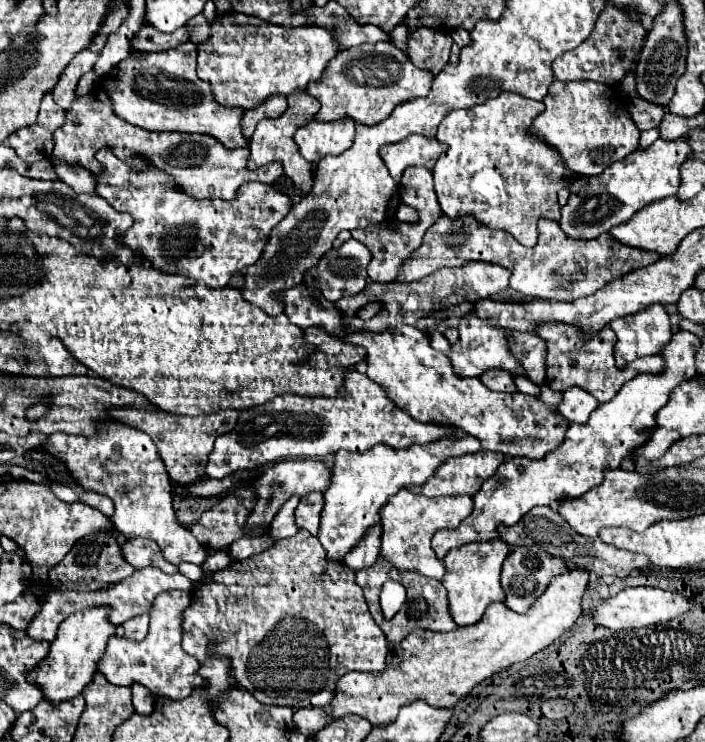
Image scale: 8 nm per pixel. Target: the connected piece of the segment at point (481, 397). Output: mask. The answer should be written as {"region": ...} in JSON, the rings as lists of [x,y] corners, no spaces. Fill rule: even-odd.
{"region":[[[398,324],[386,332],[360,332],[344,336],[354,346],[368,350],[368,378],[384,384],[388,396],[400,404],[418,422],[446,422],[454,424],[482,442],[484,450],[494,450],[508,456],[526,456],[542,460],[552,448],[560,446],[568,420],[552,410],[560,402],[560,394],[542,386],[540,398],[518,394],[504,394],[488,390],[478,378],[456,380],[448,358],[442,352],[430,348],[430,338],[422,330],[406,324]]]}

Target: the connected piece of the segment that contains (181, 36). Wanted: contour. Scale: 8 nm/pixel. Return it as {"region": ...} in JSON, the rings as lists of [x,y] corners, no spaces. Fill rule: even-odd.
{"region":[[[142,26],[130,40],[130,48],[136,48],[140,52],[168,50],[168,48],[176,48],[188,40],[190,40],[190,30],[186,30],[186,28],[178,28],[172,34],[162,34],[162,32],[156,32],[156,28],[152,28],[152,26],[150,28]]]}

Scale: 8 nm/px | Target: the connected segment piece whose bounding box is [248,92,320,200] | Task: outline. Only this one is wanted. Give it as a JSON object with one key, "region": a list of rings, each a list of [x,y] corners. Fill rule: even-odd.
{"region":[[[296,92],[296,96],[290,96],[288,98],[288,108],[286,112],[280,116],[280,118],[268,118],[268,120],[262,120],[258,126],[256,126],[256,132],[252,136],[252,142],[250,142],[250,158],[248,158],[248,168],[260,168],[264,164],[270,164],[270,162],[280,162],[282,168],[284,168],[284,176],[290,178],[290,182],[284,182],[282,184],[282,194],[286,194],[288,198],[304,198],[310,194],[312,186],[314,186],[314,176],[312,176],[312,164],[306,162],[300,152],[298,152],[298,146],[294,142],[294,134],[298,128],[306,126],[314,114],[318,112],[320,108],[320,102],[314,98],[314,96],[308,96],[306,92]]]}

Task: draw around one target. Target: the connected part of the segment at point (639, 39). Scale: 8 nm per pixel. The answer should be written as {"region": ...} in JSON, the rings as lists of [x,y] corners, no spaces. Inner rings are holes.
{"region":[[[606,4],[598,16],[596,26],[594,26],[592,34],[588,36],[588,40],[584,40],[572,52],[566,52],[554,60],[554,76],[556,76],[556,80],[564,80],[564,82],[594,80],[594,82],[600,82],[606,86],[612,86],[612,84],[616,86],[634,68],[646,34],[648,34],[648,30],[644,28],[644,24],[630,18],[620,8]],[[620,52],[622,52],[622,58],[620,58]]]}

